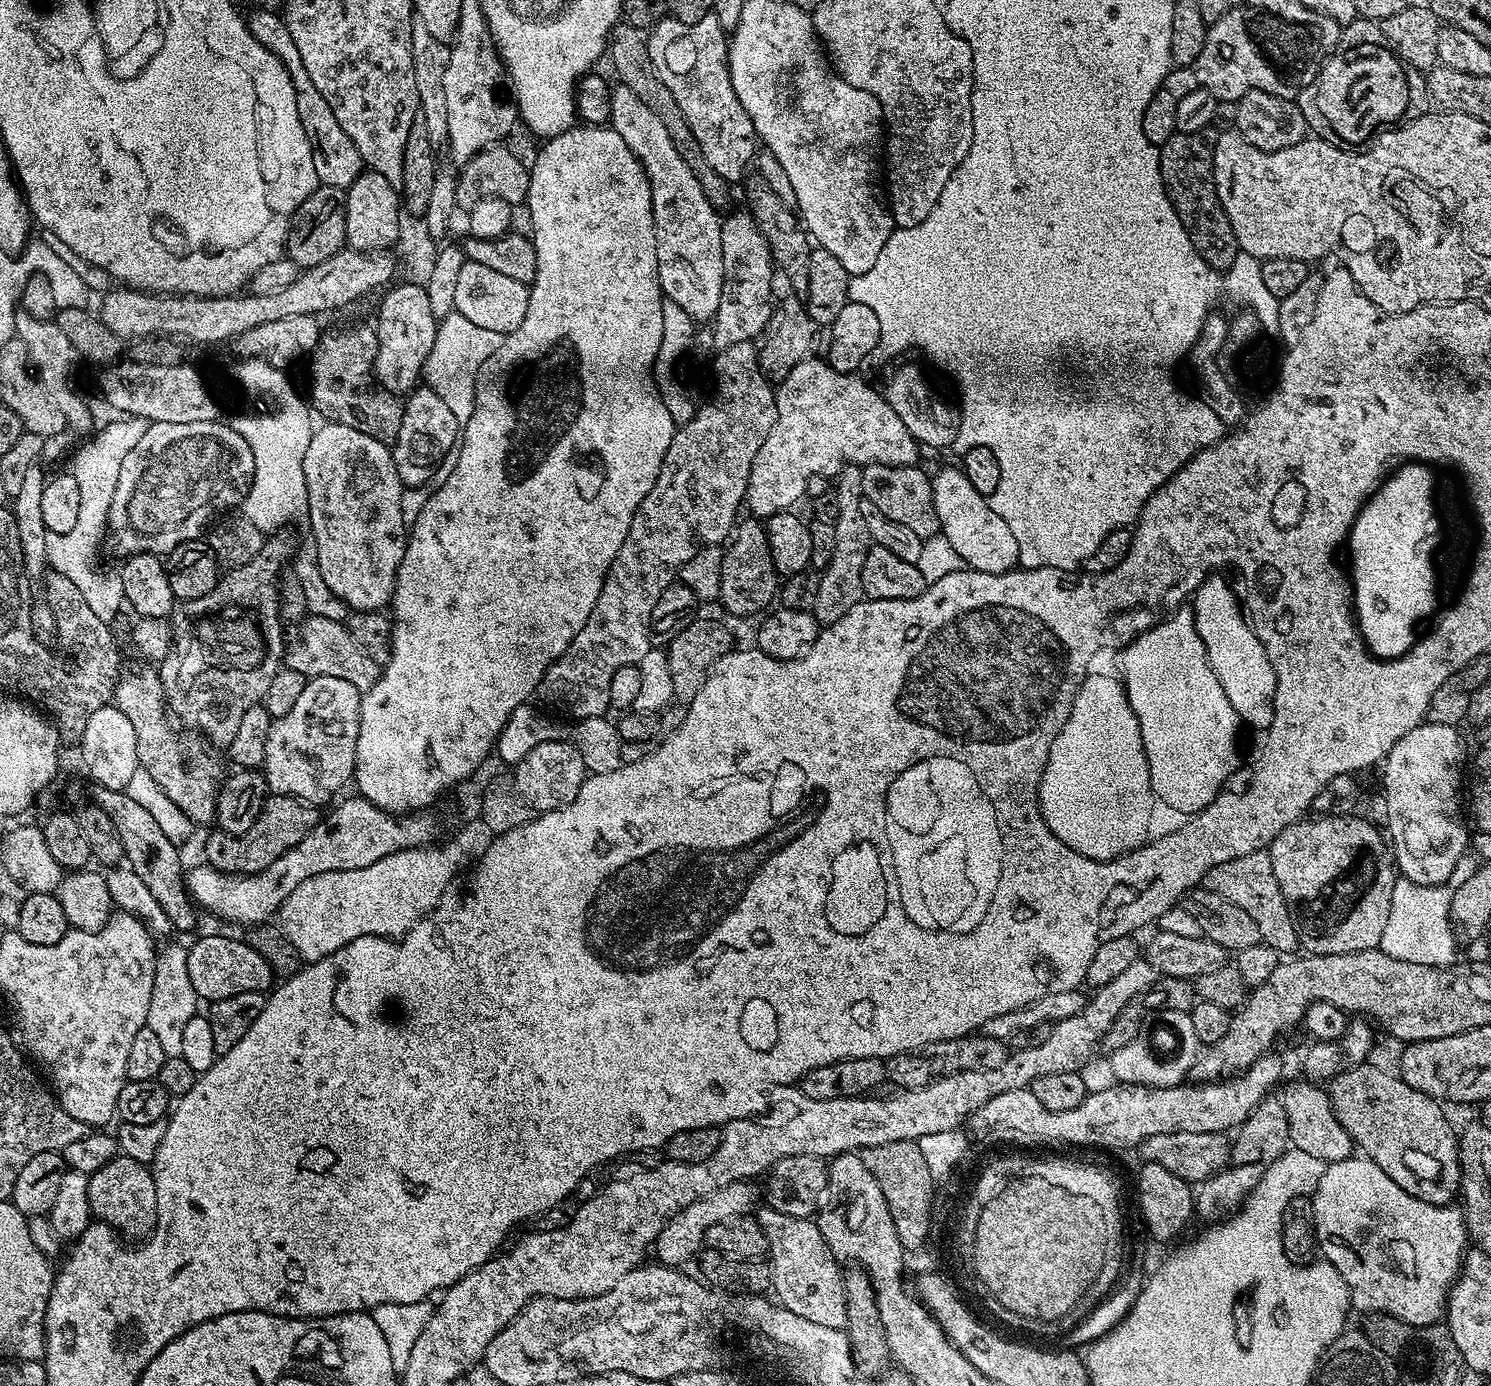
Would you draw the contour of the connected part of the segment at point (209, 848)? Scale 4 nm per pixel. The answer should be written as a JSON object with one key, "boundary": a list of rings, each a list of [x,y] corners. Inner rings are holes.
{"boundary":[[[269,795],[265,800],[254,826],[241,836],[231,836],[219,830],[212,830],[208,841],[204,844],[203,858],[218,871],[230,875],[252,875],[266,869],[270,862],[275,862],[291,847],[298,846],[302,838],[314,830],[322,819],[321,813],[313,805],[305,804],[303,800],[293,796]]]}

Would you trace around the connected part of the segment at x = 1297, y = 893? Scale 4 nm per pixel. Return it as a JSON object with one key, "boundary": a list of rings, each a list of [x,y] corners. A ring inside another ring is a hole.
{"boundary":[[[1353,814],[1351,816],[1317,815],[1315,818],[1312,818],[1316,820],[1308,819],[1301,818],[1296,823],[1286,826],[1286,830],[1282,830],[1282,834],[1278,834],[1278,838],[1274,838],[1274,842],[1269,844],[1266,849],[1270,854],[1270,866],[1274,866],[1274,878],[1278,878],[1278,886],[1282,886],[1282,894],[1286,898],[1289,909],[1296,921],[1296,927],[1300,933],[1299,947],[1305,953],[1313,956],[1354,954],[1358,950],[1379,948],[1382,942],[1382,930],[1386,930],[1386,918],[1390,918],[1392,895],[1394,894],[1394,886],[1398,879],[1398,869],[1393,857],[1390,855],[1390,848],[1386,843],[1385,837],[1380,837],[1379,830],[1370,821],[1363,820],[1360,814]]]}

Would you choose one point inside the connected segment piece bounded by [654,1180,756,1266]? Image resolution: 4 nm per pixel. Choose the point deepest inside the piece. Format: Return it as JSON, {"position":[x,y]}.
{"position":[683,1236]}

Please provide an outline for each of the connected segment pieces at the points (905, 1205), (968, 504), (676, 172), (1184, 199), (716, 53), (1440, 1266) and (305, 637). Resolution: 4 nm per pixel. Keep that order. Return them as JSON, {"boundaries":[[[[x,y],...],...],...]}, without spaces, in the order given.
{"boundaries":[[[[914,1140],[902,1142],[886,1142],[882,1146],[870,1146],[859,1153],[862,1162],[866,1162],[866,1170],[878,1178],[878,1186],[886,1194],[886,1202],[890,1206],[890,1214],[894,1218],[894,1226],[898,1230],[900,1241],[905,1249],[920,1248],[928,1240],[928,1231],[934,1228],[934,1170],[926,1162],[919,1143]]],[[[946,466],[931,477],[931,492],[937,511],[941,535],[950,542],[955,554],[971,570],[982,573],[1013,571],[1020,561],[1020,551],[1010,531],[987,497],[978,494],[961,467]]],[[[617,83],[610,94],[610,114],[608,124],[630,146],[630,150],[638,158],[644,168],[646,178],[650,182],[652,195],[652,213],[654,214],[654,230],[656,231],[656,249],[658,250],[658,278],[660,291],[670,302],[682,306],[686,314],[697,322],[711,321],[718,310],[718,298],[722,298],[722,223],[721,213],[716,213],[717,205],[709,200],[702,190],[694,170],[686,166],[682,154],[678,154],[674,142],[670,142],[670,133],[666,126],[645,104],[634,95],[630,86]]],[[[1203,128],[1201,132],[1176,132],[1165,144],[1159,145],[1160,173],[1166,194],[1178,218],[1182,218],[1182,226],[1194,230],[1197,245],[1212,244],[1206,248],[1208,265],[1227,270],[1232,267],[1234,258],[1241,255],[1241,251],[1214,186],[1216,138],[1217,133],[1212,128]]],[[[709,14],[698,18],[698,22],[687,24],[681,20],[665,18],[652,25],[646,39],[650,58],[654,58],[654,70],[658,70],[658,78],[666,82],[670,94],[674,94],[674,102],[678,102],[686,122],[690,122],[690,130],[694,130],[694,138],[698,138],[698,146],[702,146],[702,158],[706,158],[714,174],[718,174],[722,179],[729,182],[740,179],[743,181],[756,159],[758,137],[750,114],[746,114],[742,102],[738,100],[738,94],[734,92],[734,82],[731,81],[728,65],[729,37],[720,19],[715,14]]],[[[1349,1158],[1342,1162],[1334,1162],[1327,1165],[1322,1174],[1322,1178],[1318,1182],[1315,1192],[1312,1193],[1310,1199],[1314,1206],[1314,1222],[1316,1223],[1316,1243],[1318,1252],[1327,1263],[1334,1266],[1334,1270],[1338,1270],[1338,1274],[1342,1274],[1342,1278],[1348,1287],[1348,1295],[1350,1304],[1353,1309],[1356,1308],[1360,1314],[1370,1312],[1381,1312],[1382,1314],[1390,1314],[1394,1318],[1398,1318],[1407,1324],[1414,1326],[1426,1326],[1427,1324],[1437,1323],[1445,1315],[1446,1305],[1448,1303],[1448,1290],[1452,1287],[1460,1274],[1460,1266],[1464,1263],[1464,1254],[1469,1247],[1470,1241],[1468,1231],[1464,1225],[1464,1214],[1459,1207],[1454,1208],[1451,1203],[1446,1204],[1431,1204],[1430,1202],[1422,1201],[1418,1197],[1412,1197],[1402,1190],[1401,1186],[1393,1181],[1374,1162],[1365,1158]]],[[[308,614],[295,625],[296,637],[287,641],[284,649],[283,667],[298,670],[298,674],[309,678],[325,676],[326,678],[346,678],[359,690],[366,693],[378,682],[382,668],[377,660],[349,634],[341,621],[322,618]]]]}

